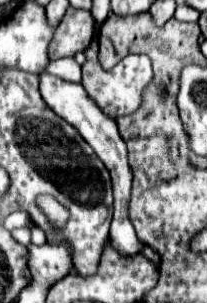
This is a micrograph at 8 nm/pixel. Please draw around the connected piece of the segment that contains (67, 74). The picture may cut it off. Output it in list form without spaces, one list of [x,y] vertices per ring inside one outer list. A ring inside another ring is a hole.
[[[71,57],[51,61],[45,71],[47,71],[47,73],[53,73],[53,75],[57,75],[57,77],[61,77],[61,79],[73,81],[73,83],[79,83],[79,81],[81,81],[81,65],[77,65],[75,59],[71,59]]]

